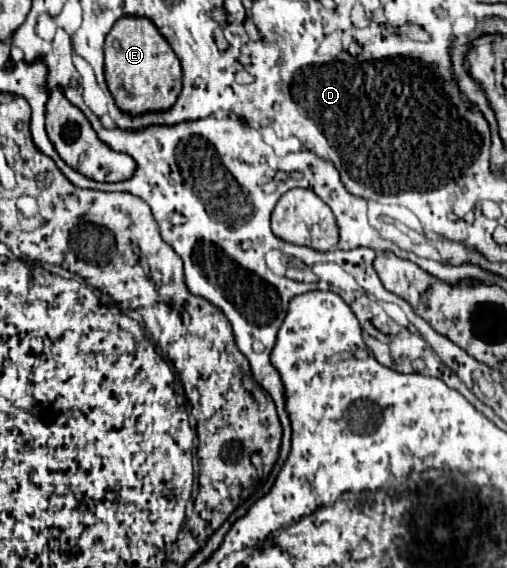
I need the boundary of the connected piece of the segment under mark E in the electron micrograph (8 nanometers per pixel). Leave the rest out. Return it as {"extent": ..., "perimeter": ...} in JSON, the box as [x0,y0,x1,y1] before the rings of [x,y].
{"extent":[105,16,181,116],"perimeter":[[[123,16],[105,38],[105,80],[121,112],[139,116],[169,110],[181,92],[181,64],[153,22]]]}

